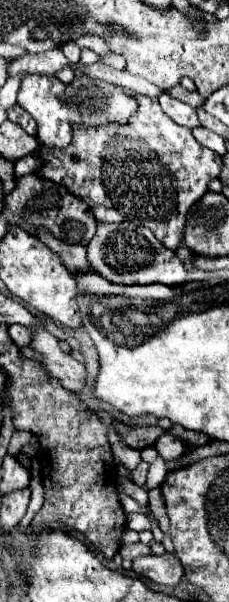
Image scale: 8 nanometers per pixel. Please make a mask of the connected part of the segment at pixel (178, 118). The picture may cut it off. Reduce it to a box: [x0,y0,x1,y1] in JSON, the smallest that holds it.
[162,98,200,128]

